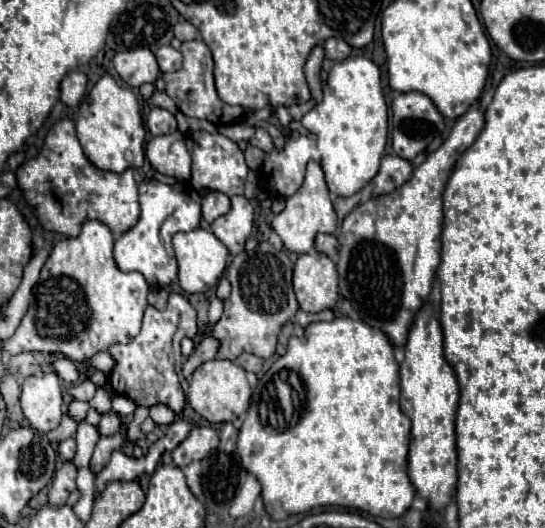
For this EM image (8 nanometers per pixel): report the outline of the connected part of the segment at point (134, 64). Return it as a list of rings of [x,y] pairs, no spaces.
[[[140,47],[140,49],[134,49],[134,51],[116,53],[114,67],[116,67],[118,75],[130,87],[140,87],[142,83],[154,83],[160,77],[160,69],[158,69],[156,57],[146,47]]]

